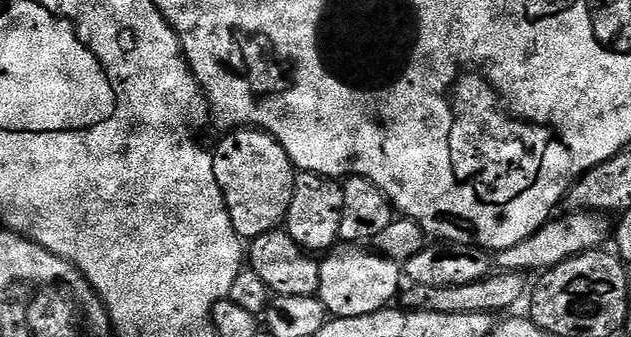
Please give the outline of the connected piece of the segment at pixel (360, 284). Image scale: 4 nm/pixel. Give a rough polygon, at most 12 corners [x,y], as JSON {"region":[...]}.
{"region":[[363,246],[322,257],[317,295],[332,317],[384,311],[400,265]]}

